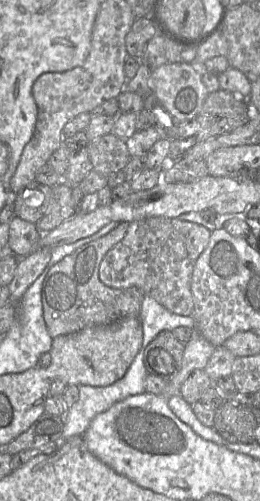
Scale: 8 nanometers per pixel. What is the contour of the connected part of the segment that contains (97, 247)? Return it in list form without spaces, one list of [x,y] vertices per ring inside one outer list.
[[[120,222],[104,236],[93,240],[51,267],[42,286],[42,311],[49,335],[56,338],[90,326],[106,326],[126,317],[139,317],[144,293],[137,287],[112,288],[99,277],[101,261],[125,236],[129,222]]]

